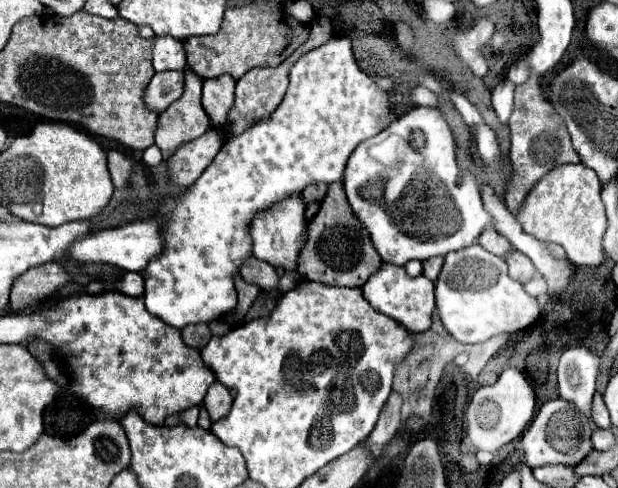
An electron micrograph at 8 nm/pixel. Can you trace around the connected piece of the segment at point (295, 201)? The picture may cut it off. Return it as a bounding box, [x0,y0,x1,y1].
[250,193,308,271]

